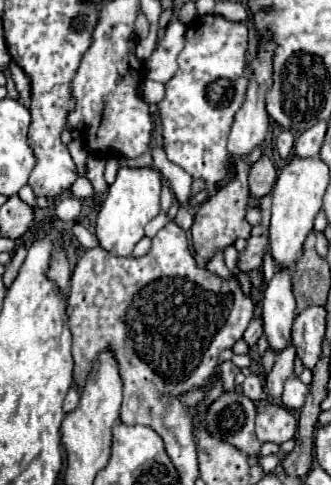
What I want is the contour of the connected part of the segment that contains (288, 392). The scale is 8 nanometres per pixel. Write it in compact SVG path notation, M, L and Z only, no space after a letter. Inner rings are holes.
M290 377L284 385L284 393L282 393L282 403L288 409L300 409L304 405L304 399L308 395L308 385L304 385L298 377Z

